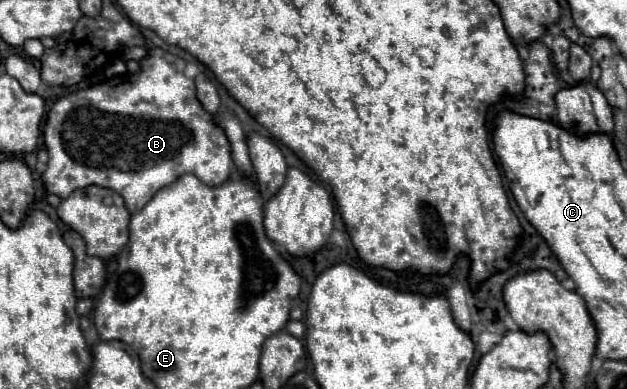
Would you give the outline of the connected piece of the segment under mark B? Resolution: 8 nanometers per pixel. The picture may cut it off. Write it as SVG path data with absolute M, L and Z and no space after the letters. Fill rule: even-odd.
M153 48L149 58L141 62L141 72L123 74L119 80L105 80L95 86L69 92L61 96L49 110L43 128L45 148L49 152L49 164L43 172L45 188L67 198L73 190L91 184L111 188L125 198L125 206L131 214L141 210L153 194L173 184L181 174L195 174L209 186L219 186L231 176L231 150L229 142L219 126L215 126L213 115L209 114L195 94L195 82L183 74L185 60L175 54Z

